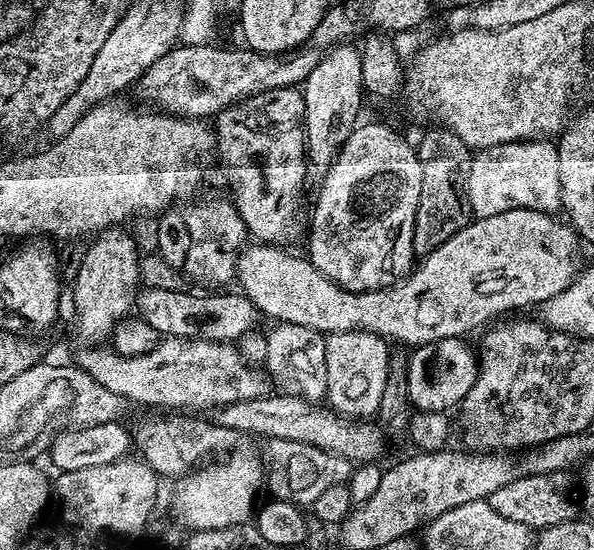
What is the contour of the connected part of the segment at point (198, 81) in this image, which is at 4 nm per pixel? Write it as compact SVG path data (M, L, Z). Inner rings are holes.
M311 37L283 55L261 55L259 51L242 45L229 50L214 46L213 42L209 42L182 43L171 47L160 61L155 61L138 78L136 91L150 102L147 104L151 108L165 111L167 115L206 121L209 115L210 118L217 117L231 104L250 99L262 91L305 84L308 73L316 69L318 55L324 58L322 43Z

